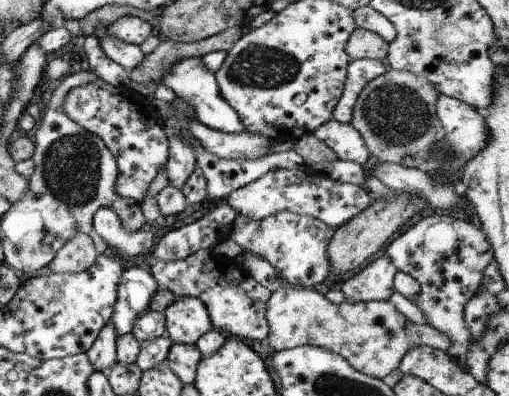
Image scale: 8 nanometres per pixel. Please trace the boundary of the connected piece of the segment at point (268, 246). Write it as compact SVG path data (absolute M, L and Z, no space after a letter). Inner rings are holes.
M285 211L261 220L237 214L232 223L230 239L242 252L267 261L284 283L293 287L311 288L312 285L322 283L330 273L325 253L334 231L321 221Z

